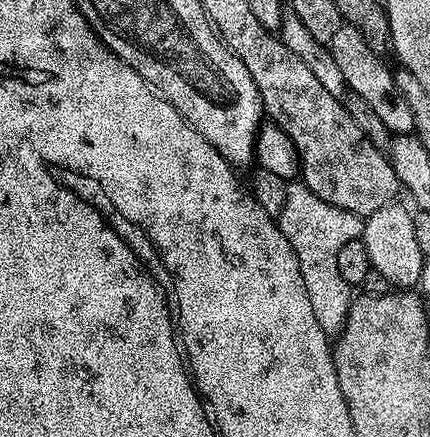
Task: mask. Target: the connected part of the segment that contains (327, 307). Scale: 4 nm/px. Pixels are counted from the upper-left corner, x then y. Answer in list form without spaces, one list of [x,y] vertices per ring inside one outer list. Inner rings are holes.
[[[291,181],[288,182],[285,205],[277,217],[277,222],[279,224],[279,232],[285,237],[285,241],[289,241],[289,245],[301,265],[301,277],[305,277],[305,293],[309,293],[309,301],[313,305],[313,313],[317,316],[321,329],[329,337],[338,337],[343,331],[347,314],[351,309],[353,302],[351,291],[353,291],[353,287],[352,284],[345,281],[345,277],[341,277],[341,272],[337,269],[337,252],[343,246],[349,245],[349,241],[362,236],[364,220],[345,209],[337,209],[337,205],[329,205],[325,201],[321,201],[321,197],[317,197],[317,193],[310,191],[302,181]]]

